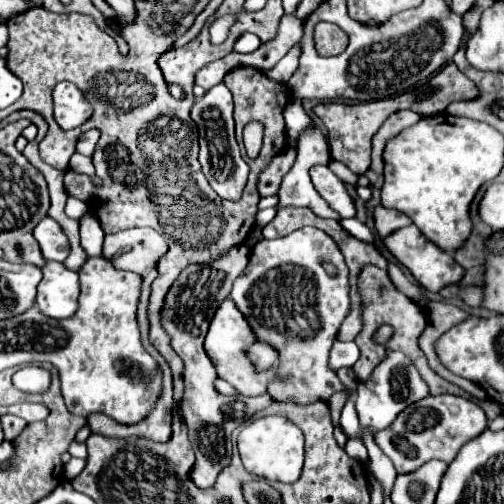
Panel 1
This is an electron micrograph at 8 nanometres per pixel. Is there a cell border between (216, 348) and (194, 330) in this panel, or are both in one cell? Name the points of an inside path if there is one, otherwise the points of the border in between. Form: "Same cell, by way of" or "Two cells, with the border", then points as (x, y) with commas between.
Two cells, with the border (218, 378), (217, 370), (205, 351), (204, 342), (214, 314), (221, 306), (221, 303), (226, 301), (226, 298), (230, 298)

